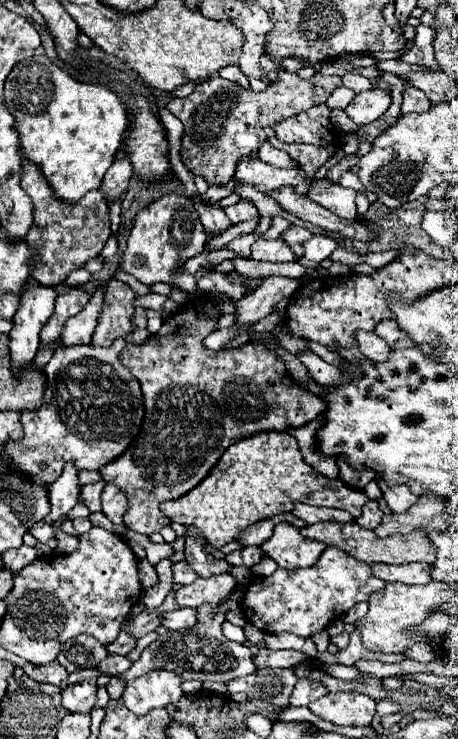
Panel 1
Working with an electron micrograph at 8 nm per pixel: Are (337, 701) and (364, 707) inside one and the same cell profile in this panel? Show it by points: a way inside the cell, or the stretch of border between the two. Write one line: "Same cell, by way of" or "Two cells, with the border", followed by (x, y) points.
Same cell, by way of (350, 706)

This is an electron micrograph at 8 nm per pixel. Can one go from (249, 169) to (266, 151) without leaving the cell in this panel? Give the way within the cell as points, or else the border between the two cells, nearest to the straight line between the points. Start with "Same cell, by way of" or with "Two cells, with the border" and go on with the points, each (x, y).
Two cells, with the border (256, 159), (261, 159), (263, 162), (266, 162), (267, 164), (272, 164), (273, 166), (278, 167), (290, 166), (295, 164)

